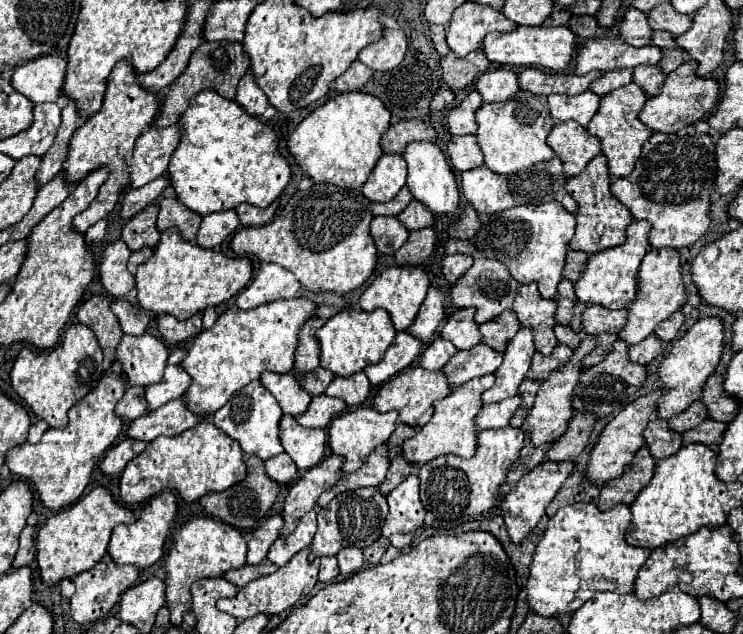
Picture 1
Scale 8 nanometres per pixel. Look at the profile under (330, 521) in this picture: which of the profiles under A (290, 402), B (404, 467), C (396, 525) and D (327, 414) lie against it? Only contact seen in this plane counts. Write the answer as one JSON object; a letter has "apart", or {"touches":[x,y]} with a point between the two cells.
{"A":"apart","B":{"touches":[381,491]},"C":{"touches":[385,515]},"D":"apart"}

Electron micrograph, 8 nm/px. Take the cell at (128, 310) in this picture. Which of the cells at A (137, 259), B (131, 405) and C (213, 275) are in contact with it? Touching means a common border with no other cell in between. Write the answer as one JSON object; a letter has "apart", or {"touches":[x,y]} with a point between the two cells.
{"A":"apart","B":"apart","C":{"touches":[143,307]}}

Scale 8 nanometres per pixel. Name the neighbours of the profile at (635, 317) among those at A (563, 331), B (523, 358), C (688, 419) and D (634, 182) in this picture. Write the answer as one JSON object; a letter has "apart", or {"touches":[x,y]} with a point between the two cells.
{"A":"apart","B":"apart","C":"apart","D":{"touches":[666,247]}}

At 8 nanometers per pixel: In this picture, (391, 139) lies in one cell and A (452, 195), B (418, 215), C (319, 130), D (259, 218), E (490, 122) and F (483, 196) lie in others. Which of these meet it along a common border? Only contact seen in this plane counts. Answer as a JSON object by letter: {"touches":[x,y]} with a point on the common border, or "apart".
{"A":{"touches":[417,141]},"B":"apart","C":{"touches":[382,138]},"D":"apart","E":"apart","F":"apart"}

